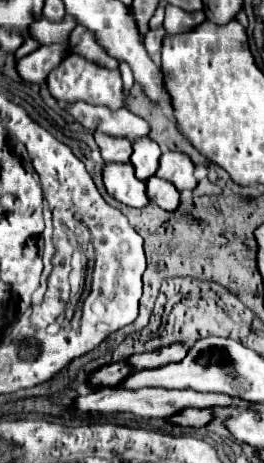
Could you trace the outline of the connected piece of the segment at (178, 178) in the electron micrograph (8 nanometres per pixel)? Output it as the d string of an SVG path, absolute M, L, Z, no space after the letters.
M165 152L159 160L159 178L175 184L177 190L193 190L197 180L193 176L193 162L183 152Z

